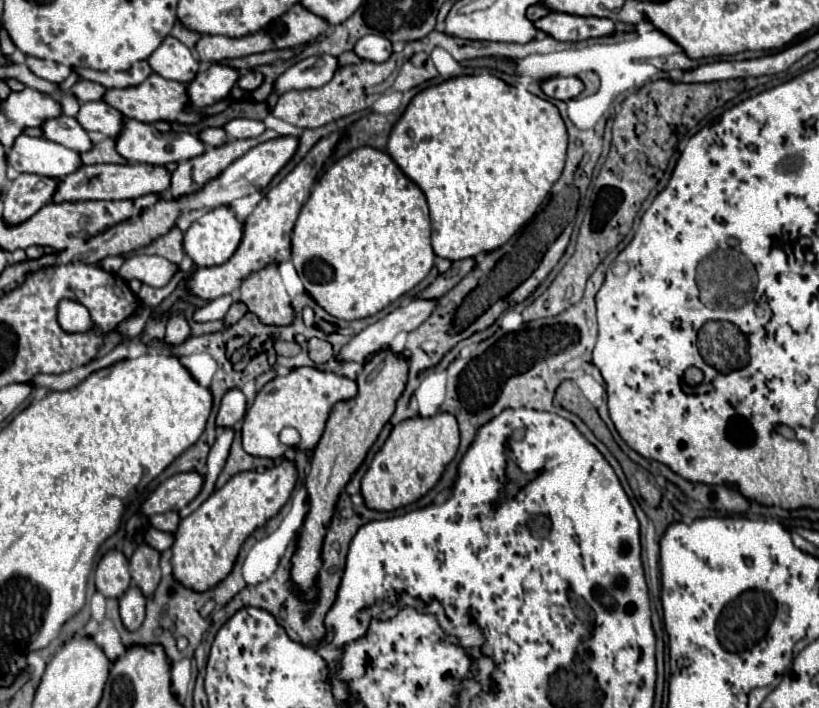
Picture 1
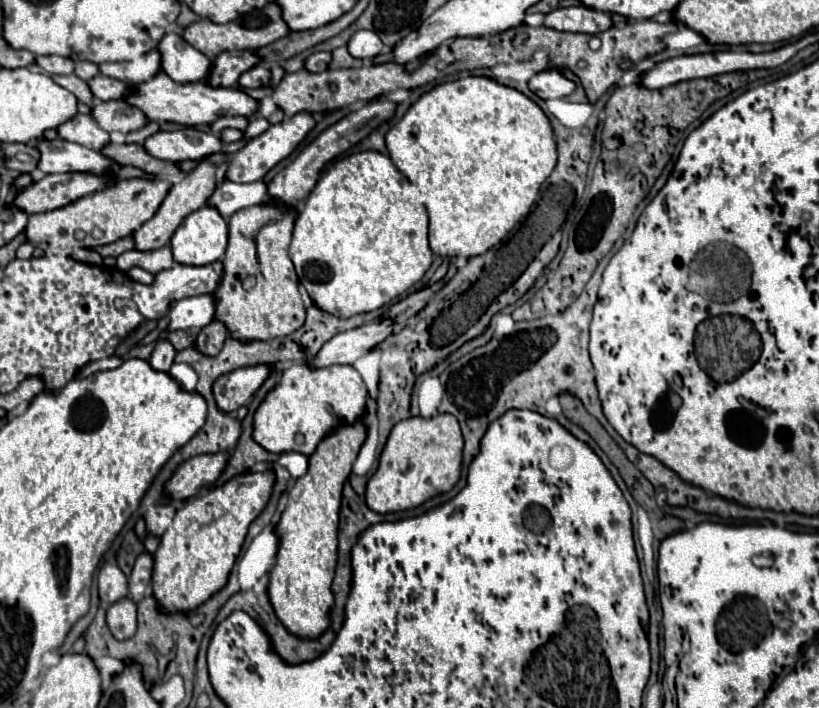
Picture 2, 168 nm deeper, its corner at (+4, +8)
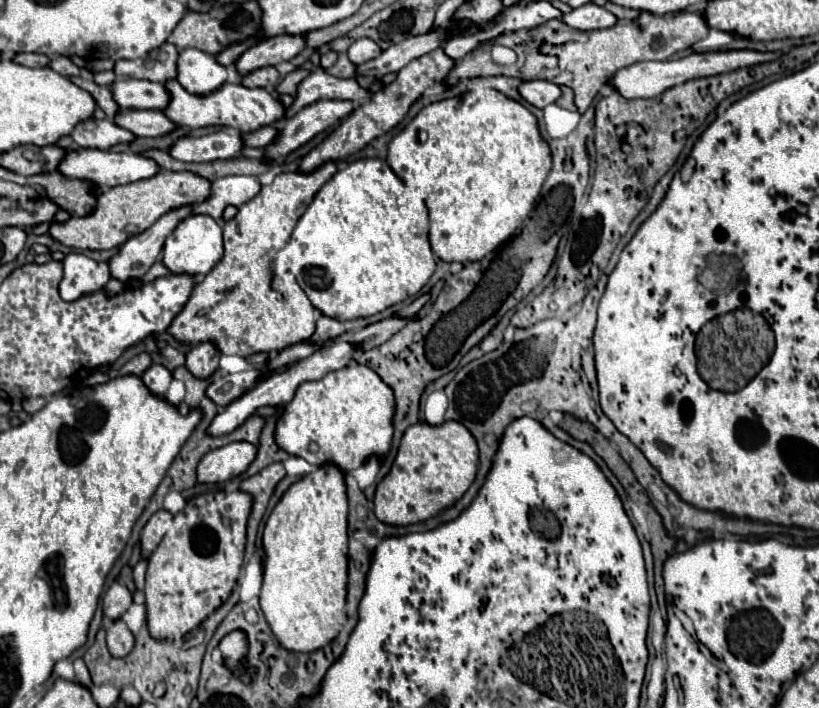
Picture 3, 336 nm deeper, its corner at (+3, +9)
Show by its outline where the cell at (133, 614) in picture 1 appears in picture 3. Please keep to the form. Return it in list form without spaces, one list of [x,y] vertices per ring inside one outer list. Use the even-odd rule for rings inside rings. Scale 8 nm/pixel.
[[[119,618],[113,620],[107,628],[107,646],[113,656],[127,656],[133,648],[133,632],[127,628],[127,624]]]

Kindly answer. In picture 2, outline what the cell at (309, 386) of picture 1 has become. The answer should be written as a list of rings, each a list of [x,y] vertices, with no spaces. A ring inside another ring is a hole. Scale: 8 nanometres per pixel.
[[[292,365],[282,373],[280,383],[266,395],[254,415],[254,441],[270,453],[298,451],[312,455],[318,443],[342,425],[354,425],[366,415],[368,389],[362,375],[350,365],[332,365],[310,369],[310,365]]]

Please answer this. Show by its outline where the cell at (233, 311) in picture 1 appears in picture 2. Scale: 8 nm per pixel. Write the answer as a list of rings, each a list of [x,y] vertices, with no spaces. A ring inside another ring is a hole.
[[[212,321],[212,323],[208,323],[208,325],[200,331],[200,335],[196,337],[196,343],[194,343],[194,345],[196,345],[196,349],[198,349],[200,353],[214,357],[214,355],[220,353],[226,337],[228,337],[226,327],[224,327],[220,321]]]

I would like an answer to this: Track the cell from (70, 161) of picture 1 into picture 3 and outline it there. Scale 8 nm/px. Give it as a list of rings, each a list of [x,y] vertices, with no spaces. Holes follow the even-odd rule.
[[[71,148],[61,158],[57,172],[61,172],[65,178],[77,178],[77,180],[97,184],[101,188],[113,188],[119,184],[151,178],[153,174],[159,172],[159,166],[153,160],[141,154],[133,154],[133,152],[127,154],[127,152],[109,152],[109,150],[97,150],[97,148]]]

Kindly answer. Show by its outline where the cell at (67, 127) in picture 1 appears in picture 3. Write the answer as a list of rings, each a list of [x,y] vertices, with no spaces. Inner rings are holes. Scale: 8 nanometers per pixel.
[[[109,118],[103,120],[83,120],[79,122],[73,132],[71,138],[81,146],[81,148],[99,148],[99,150],[109,150],[115,144],[121,142],[131,142],[135,136],[131,132],[127,132],[125,128],[115,126]]]

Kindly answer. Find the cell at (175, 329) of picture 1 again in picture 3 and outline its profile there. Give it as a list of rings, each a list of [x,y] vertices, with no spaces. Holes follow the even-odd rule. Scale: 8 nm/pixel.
[[[151,364],[143,374],[141,374],[143,382],[147,384],[147,388],[151,392],[155,392],[157,396],[165,396],[167,392],[167,384],[171,382],[171,370],[165,368],[163,364]]]

